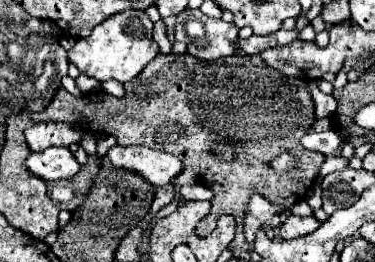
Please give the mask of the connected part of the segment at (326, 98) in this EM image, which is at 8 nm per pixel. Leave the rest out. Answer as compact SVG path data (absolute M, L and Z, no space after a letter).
M312 81L308 83L310 87L310 93L312 93L312 99L314 99L314 105L316 105L316 117L322 119L322 117L330 117L330 111L338 109L338 103L332 95L324 95L320 89L318 89L318 83Z

